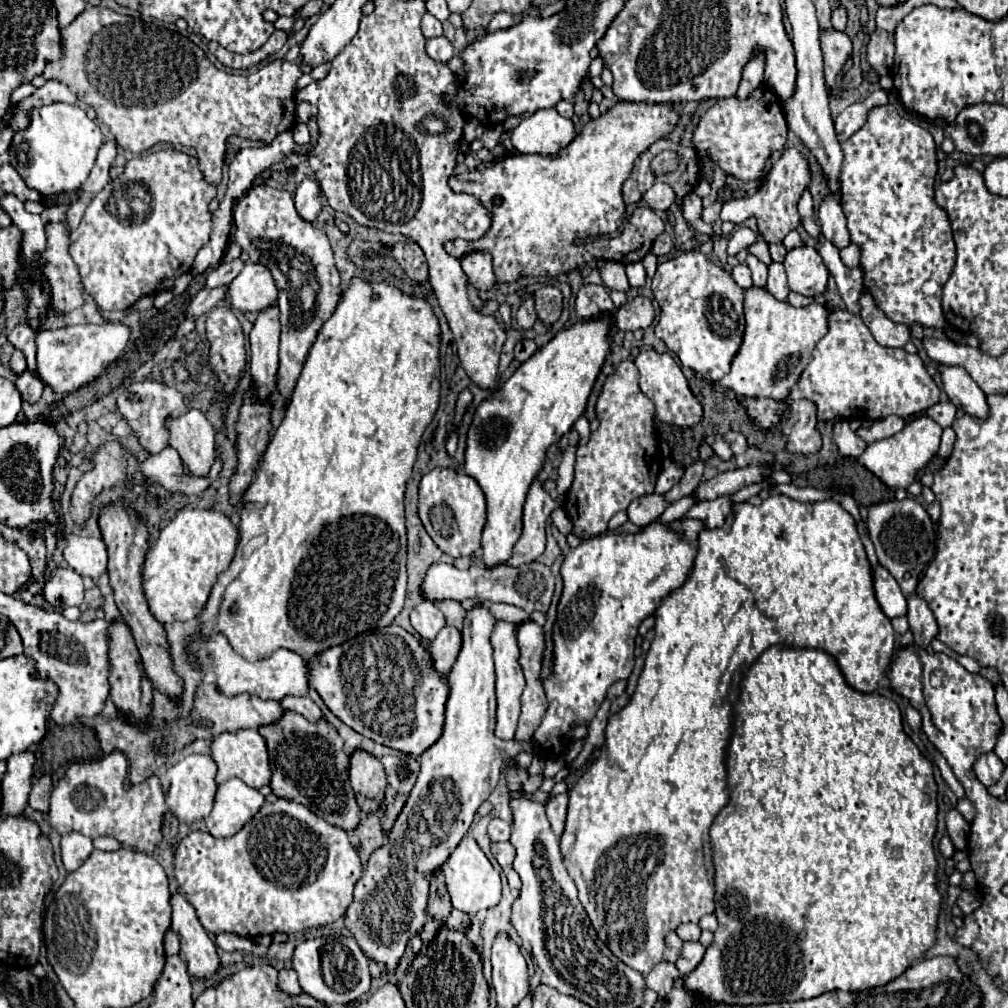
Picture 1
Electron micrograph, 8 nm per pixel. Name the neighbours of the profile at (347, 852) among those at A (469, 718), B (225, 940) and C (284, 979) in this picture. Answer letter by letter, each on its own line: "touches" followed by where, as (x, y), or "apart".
A: touches (353, 892)
B: touches (234, 933)
C: apart

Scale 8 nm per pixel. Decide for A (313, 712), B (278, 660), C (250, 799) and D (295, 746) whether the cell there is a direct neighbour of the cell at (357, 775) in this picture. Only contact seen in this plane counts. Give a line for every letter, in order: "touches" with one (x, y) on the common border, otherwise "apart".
A: apart
B: apart
C: apart
D: touches (351, 785)

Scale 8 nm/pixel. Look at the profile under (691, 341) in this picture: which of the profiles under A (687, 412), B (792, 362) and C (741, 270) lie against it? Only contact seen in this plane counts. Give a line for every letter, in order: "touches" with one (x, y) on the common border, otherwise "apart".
A: touches (674, 356)
B: touches (741, 340)
C: touches (735, 281)

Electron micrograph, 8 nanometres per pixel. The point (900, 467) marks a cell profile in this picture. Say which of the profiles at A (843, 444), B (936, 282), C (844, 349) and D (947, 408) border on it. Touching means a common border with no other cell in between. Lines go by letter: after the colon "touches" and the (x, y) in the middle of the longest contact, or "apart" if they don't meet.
A: touches (863, 452)
B: apart
C: touches (915, 416)
D: touches (934, 421)

